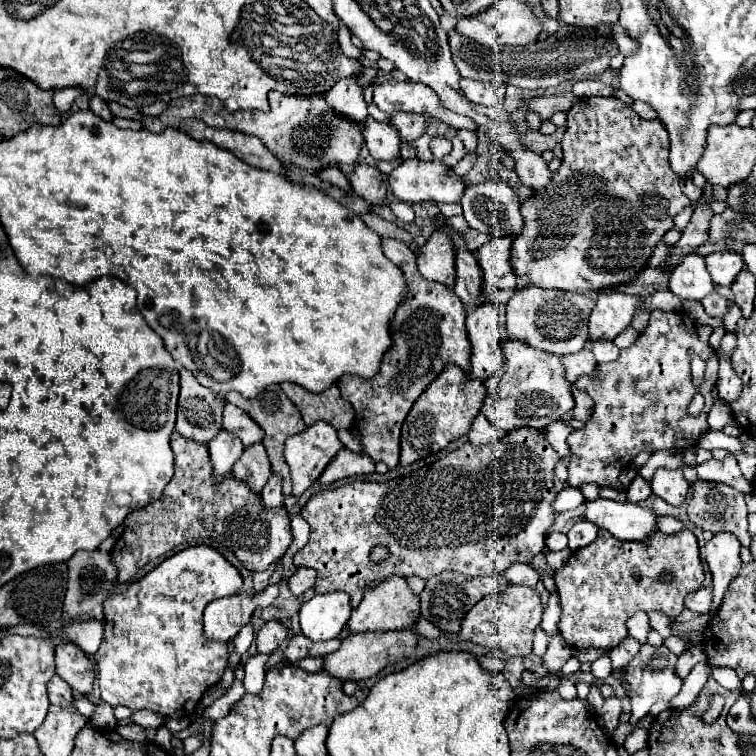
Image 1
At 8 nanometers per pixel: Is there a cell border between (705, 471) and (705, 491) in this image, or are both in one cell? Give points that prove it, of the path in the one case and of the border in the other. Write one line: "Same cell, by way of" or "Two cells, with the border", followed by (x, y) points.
Two cells, with the border (699, 479), (705, 480), (706, 482), (717, 482), (727, 484), (728, 486), (735, 488), (736, 490), (738, 490), (738, 492), (741, 492), (745, 495)

